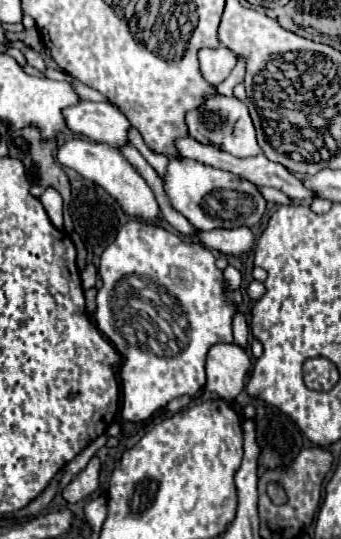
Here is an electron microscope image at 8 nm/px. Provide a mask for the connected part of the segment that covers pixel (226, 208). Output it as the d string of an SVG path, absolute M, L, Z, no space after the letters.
M172 158L162 182L172 208L204 232L216 228L238 228L246 224L254 226L266 212L266 200L260 196L254 184L240 180L240 176L232 176L230 172L208 168L206 164L196 164L196 160Z

